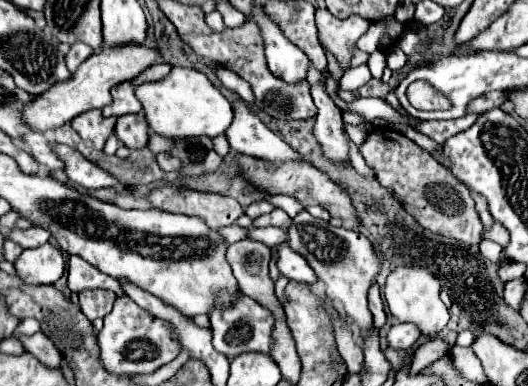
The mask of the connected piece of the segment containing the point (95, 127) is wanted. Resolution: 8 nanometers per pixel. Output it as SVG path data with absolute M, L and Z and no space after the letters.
M102 110L84 112L72 120L72 128L80 134L80 138L92 142L92 146L98 150L104 148L108 136L114 132L114 126L116 126L116 118L114 116L104 118Z

